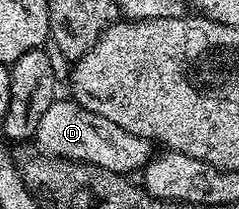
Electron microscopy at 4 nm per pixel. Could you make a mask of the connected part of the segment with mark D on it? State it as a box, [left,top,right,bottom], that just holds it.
[34,97,154,173]

